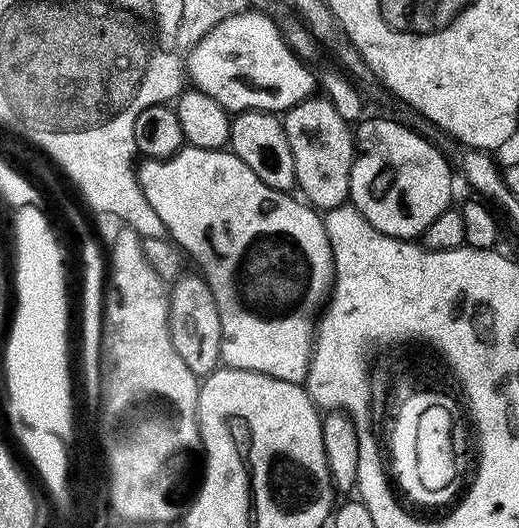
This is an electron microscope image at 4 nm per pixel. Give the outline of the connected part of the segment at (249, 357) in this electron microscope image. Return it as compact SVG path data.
M186 145L171 159L147 159L139 162L136 172L143 197L147 199L148 205L155 210L159 221L166 226L167 236L189 258L191 255L198 262L199 268L197 267L197 270L212 289L212 297L216 301L216 309L220 313L220 329L222 330L221 362L225 366L235 367L240 371L255 371L284 381L302 383L309 373L316 324L319 322L320 312L327 306L334 286L334 254L330 248L323 216L305 202L299 201L297 198L294 200L295 196L293 194L277 191L268 185L264 185L264 181L260 181L260 177L256 177L256 173L252 173L252 169L248 169L248 165L244 165L244 161L240 161L240 157L236 157L234 152L229 149L209 151L208 149Z

